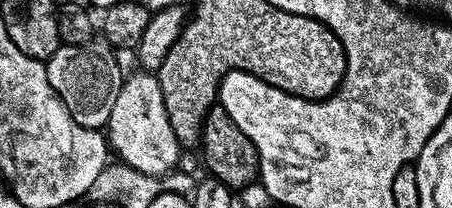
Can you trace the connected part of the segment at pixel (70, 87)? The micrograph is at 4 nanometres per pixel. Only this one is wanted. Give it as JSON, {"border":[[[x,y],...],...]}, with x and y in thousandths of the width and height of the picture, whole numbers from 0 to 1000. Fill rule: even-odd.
{"border":[[[210,192],[175,221],[142,212],[117,269],[100,284],[106,404],[115,404],[124,462],[133,462],[159,577],[186,615],[226,625],[248,558],[248,519],[274,370],[274,332],[250,255],[259,260],[232,197]]]}

